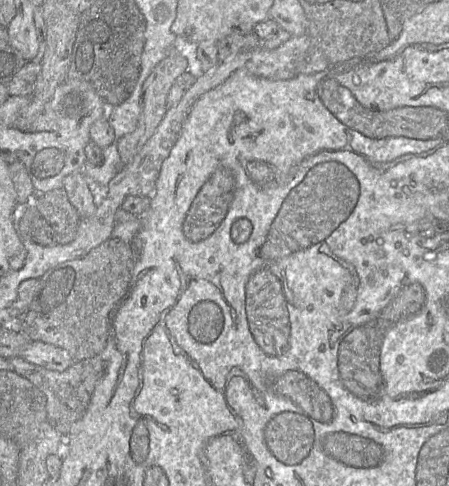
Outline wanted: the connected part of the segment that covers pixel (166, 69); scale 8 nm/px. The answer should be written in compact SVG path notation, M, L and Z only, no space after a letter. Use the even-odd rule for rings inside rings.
M170 51L170 54L160 61L152 70L143 84L140 96L140 115L137 128L129 134L124 135L118 141L117 148L123 166L129 164L146 142L155 133L158 125L167 112L167 97L175 80L187 72L188 62L179 52Z

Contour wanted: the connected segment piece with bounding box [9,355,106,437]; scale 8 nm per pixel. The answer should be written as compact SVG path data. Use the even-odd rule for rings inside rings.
M99 355L74 362L64 371L50 370L21 357L13 357L9 361L13 366L13 371L27 378L44 393L47 421L63 437L68 436L72 425L86 413L93 392L106 371L105 362Z

